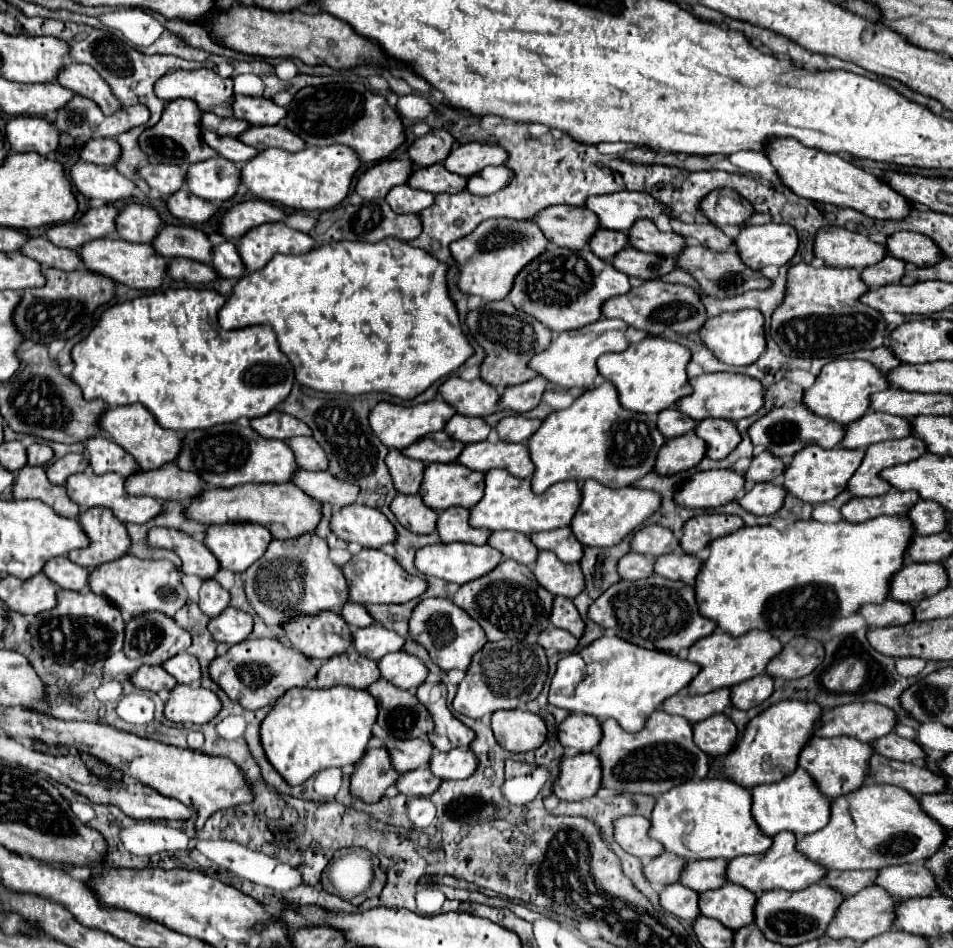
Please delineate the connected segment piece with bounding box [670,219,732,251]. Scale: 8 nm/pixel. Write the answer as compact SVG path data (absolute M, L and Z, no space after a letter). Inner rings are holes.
M672 219L670 221L672 231L682 235L684 239L696 239L700 245L712 249L712 251L726 251L732 247L732 239L728 239L720 227L706 223L706 225L698 225L698 223L682 223L680 219Z

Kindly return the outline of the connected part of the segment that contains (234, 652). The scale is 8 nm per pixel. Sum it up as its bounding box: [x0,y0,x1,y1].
[208,639,316,709]

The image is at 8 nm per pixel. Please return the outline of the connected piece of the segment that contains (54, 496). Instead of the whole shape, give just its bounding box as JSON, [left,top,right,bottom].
[12,465,80,517]

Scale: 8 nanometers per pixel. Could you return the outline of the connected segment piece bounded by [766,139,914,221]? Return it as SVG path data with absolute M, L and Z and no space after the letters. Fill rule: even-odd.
M776 139L768 145L766 151L768 159L780 173L786 187L790 187L796 195L806 199L822 199L822 203L832 203L836 207L850 207L856 209L872 219L886 219L886 221L900 221L910 217L914 203L894 191L888 183L880 181L872 173L852 165L850 161L842 159L840 155L820 153L820 149L808 149L800 145L800 141L792 139Z

